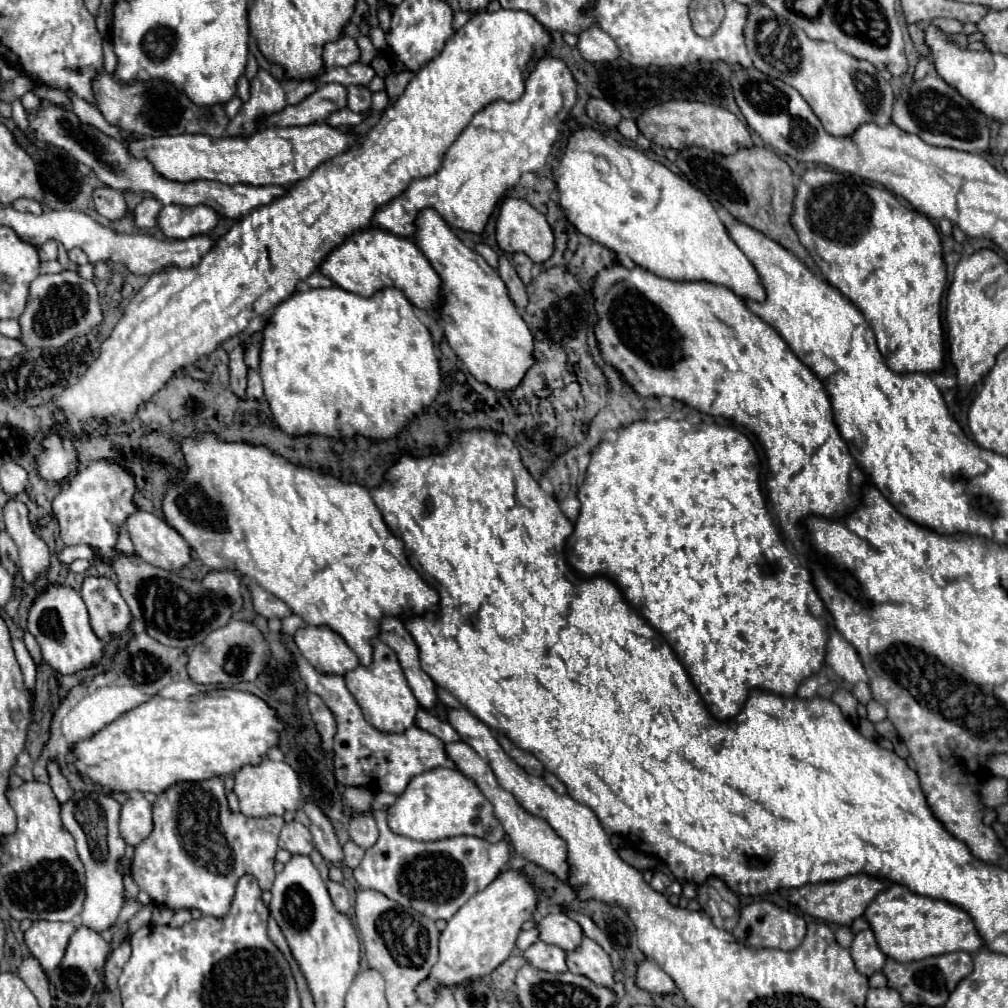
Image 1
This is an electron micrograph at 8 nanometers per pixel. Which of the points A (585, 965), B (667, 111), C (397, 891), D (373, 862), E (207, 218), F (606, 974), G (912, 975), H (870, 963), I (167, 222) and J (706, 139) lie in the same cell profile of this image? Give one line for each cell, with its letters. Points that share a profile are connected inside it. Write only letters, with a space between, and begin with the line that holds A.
A F
B J
C D
E I
G
H

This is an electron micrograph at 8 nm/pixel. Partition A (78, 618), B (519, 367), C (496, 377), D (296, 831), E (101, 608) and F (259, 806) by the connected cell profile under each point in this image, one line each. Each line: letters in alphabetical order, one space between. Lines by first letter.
A
B C
D
E
F

